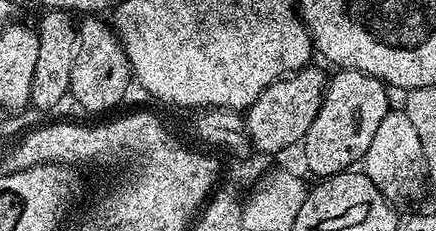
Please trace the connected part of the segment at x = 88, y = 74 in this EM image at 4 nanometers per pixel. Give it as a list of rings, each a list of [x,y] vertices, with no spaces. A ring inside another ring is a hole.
[[[86,17],[78,23],[78,52],[76,53],[76,65],[72,65],[72,81],[70,82],[69,98],[75,99],[86,111],[110,111],[122,103],[122,98],[132,87],[132,72],[130,70],[130,58],[111,24],[106,23],[102,17]]]

